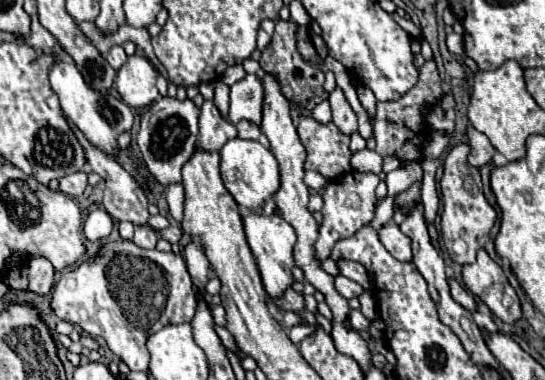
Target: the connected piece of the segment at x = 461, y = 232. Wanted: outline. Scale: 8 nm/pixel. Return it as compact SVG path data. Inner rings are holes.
M468 144L454 146L444 160L444 176L440 180L442 192L442 238L448 248L448 254L458 264L472 264L476 252L486 244L490 230L496 222L496 210L484 196L479 170L466 162L470 152Z

